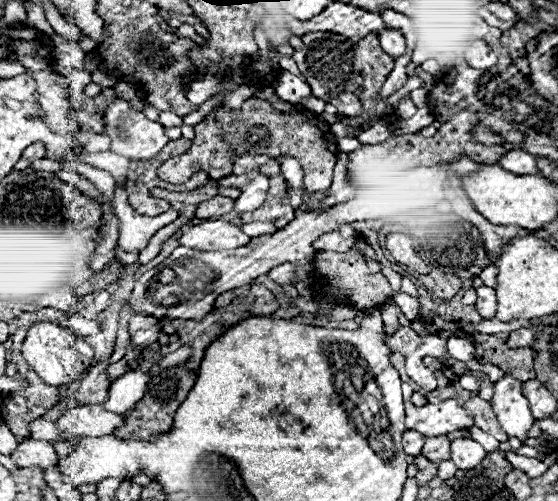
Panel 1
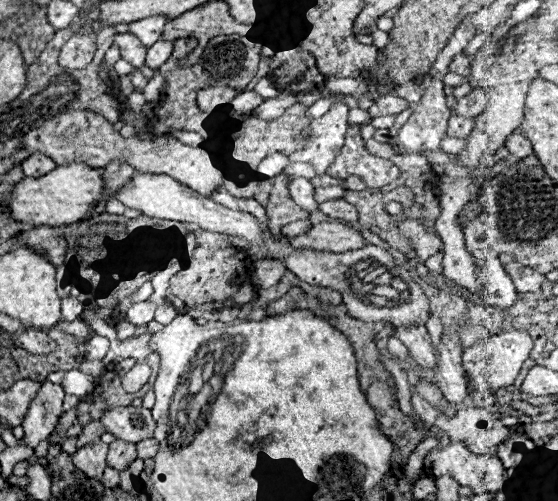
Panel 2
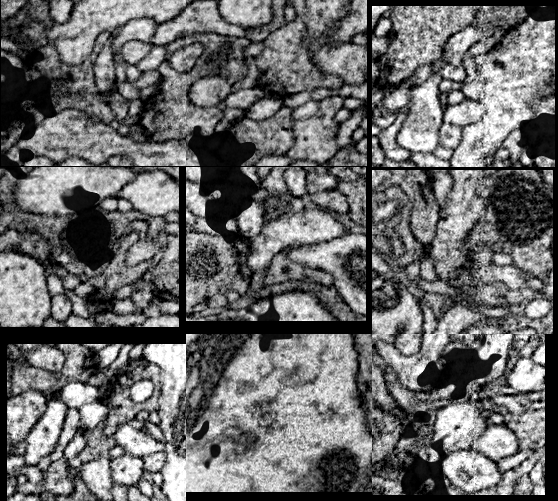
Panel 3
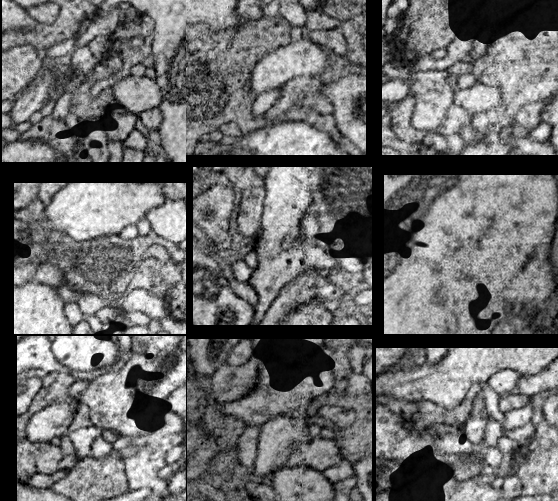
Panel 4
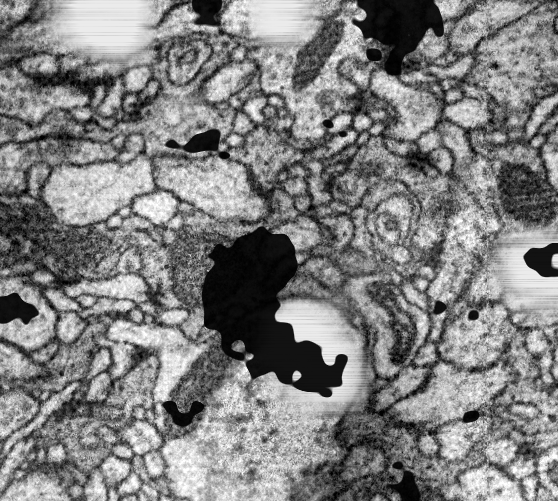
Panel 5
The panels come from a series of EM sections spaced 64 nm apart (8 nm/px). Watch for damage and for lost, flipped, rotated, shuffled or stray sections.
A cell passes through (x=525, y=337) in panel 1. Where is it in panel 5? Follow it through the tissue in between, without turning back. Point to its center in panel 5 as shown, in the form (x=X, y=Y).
(x=48, y=352)

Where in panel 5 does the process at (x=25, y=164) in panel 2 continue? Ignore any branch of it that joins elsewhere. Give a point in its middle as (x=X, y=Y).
(x=38, y=174)

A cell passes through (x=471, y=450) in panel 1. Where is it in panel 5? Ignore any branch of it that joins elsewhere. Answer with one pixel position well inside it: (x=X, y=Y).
(x=96, y=493)

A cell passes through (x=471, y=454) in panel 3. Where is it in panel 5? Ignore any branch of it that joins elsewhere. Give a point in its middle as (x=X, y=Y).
(x=488, y=486)

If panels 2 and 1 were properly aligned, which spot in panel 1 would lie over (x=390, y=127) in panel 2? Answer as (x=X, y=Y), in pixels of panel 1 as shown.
(x=167, y=127)

